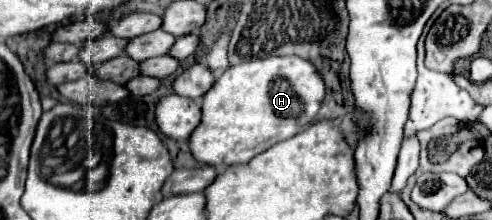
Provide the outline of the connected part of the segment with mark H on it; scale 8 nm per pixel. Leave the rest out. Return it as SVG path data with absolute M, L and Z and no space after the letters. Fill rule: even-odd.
M268 56L262 60L250 60L232 66L212 84L212 88L202 98L202 120L188 138L190 154L196 162L208 166L246 164L256 154L272 148L280 140L292 138L302 128L306 128L320 110L324 94L326 86L324 80L318 76L316 68L308 60L302 60L298 56L282 56L282 58Z

